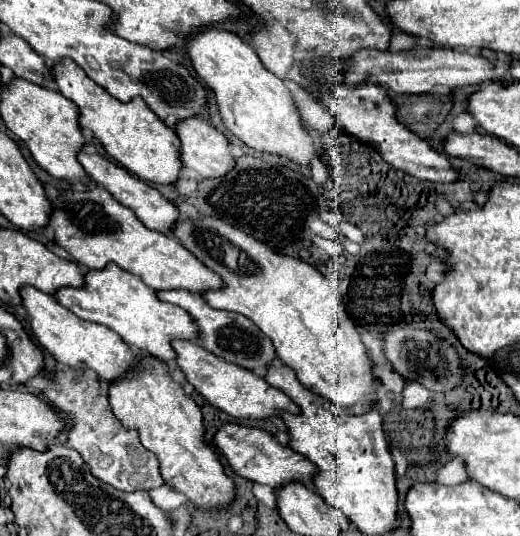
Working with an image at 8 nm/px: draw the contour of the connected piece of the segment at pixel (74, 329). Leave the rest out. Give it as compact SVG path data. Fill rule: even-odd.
M21 287L21 299L23 309L27 311L27 323L31 327L31 333L35 335L37 343L45 351L49 351L59 363L77 369L93 369L103 383L119 379L131 367L135 353L115 331L73 315L69 309L53 301L51 295L37 291L35 287Z

